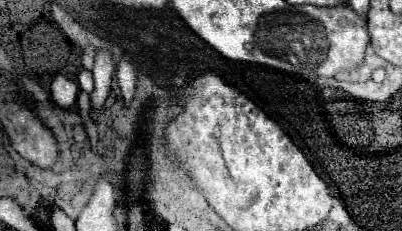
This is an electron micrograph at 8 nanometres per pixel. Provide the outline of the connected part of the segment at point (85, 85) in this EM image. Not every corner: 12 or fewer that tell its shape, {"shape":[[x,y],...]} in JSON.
{"shape":[[82,69],[78,74],[81,90],[90,94],[94,88],[92,72]]}

